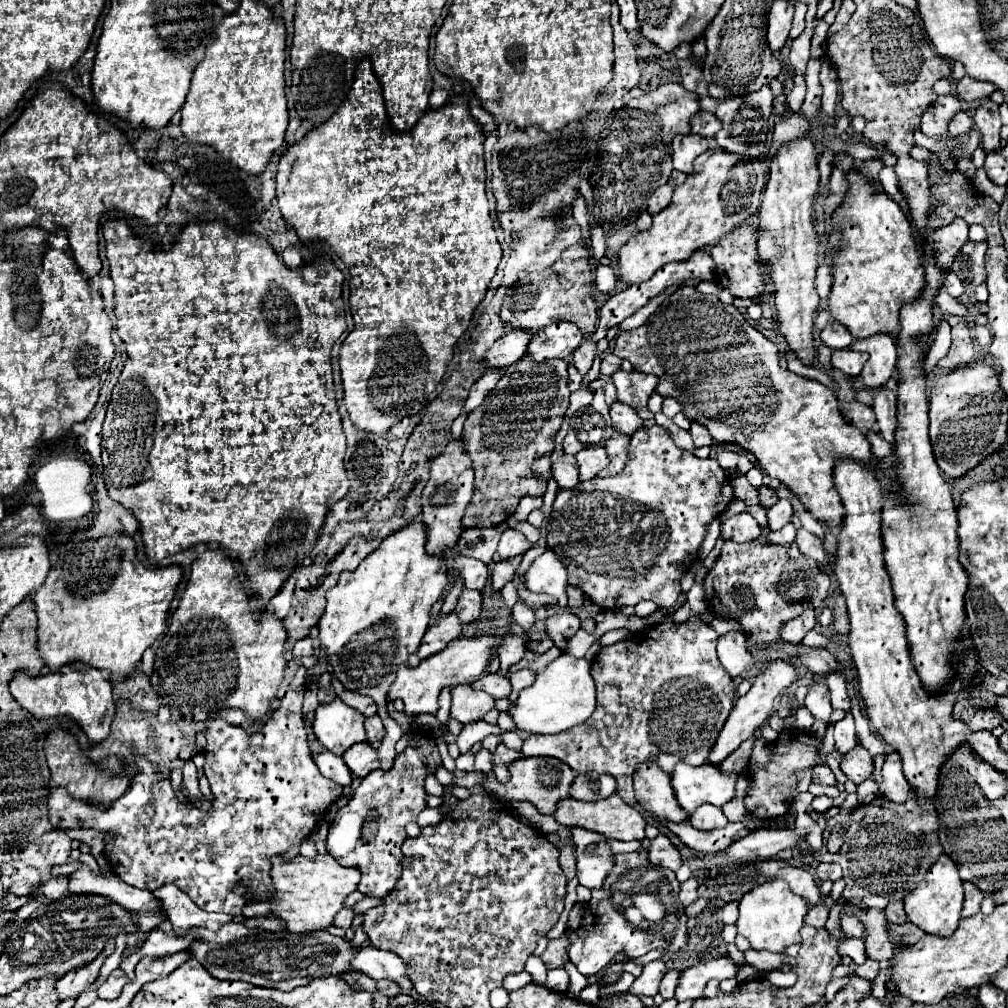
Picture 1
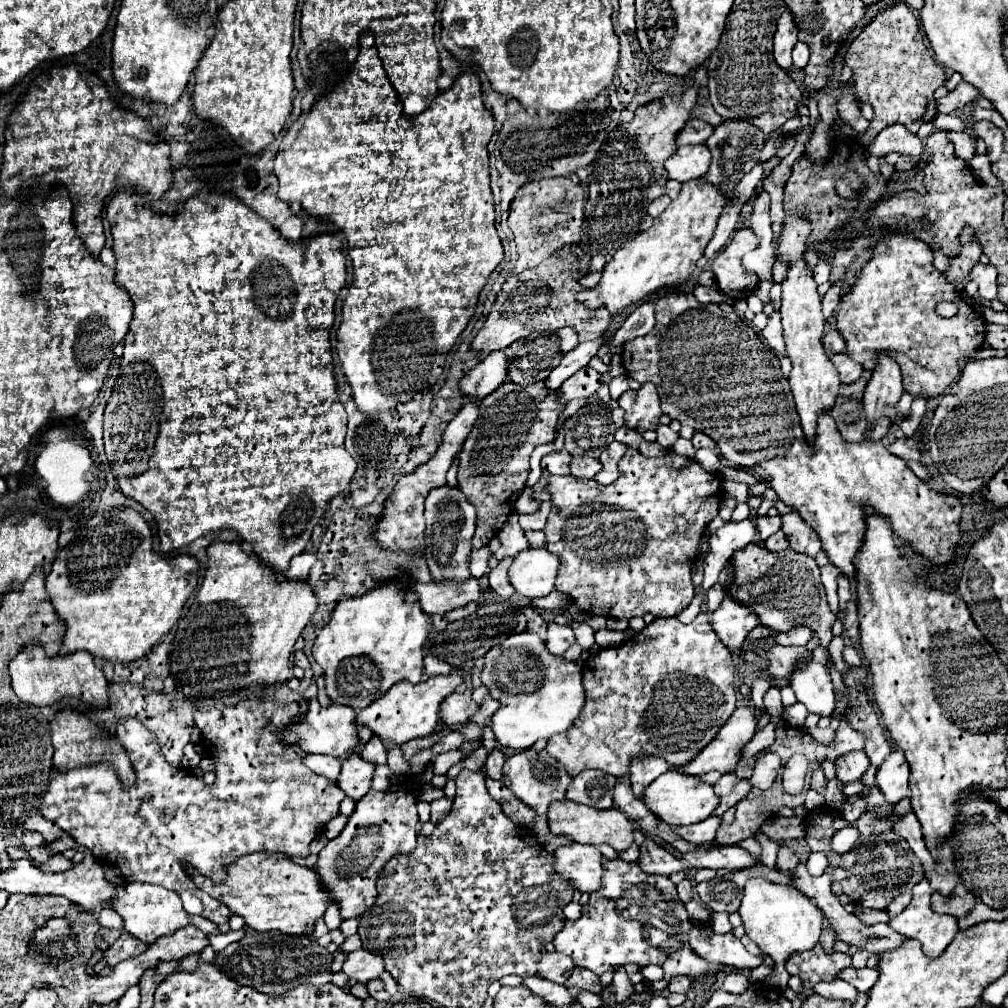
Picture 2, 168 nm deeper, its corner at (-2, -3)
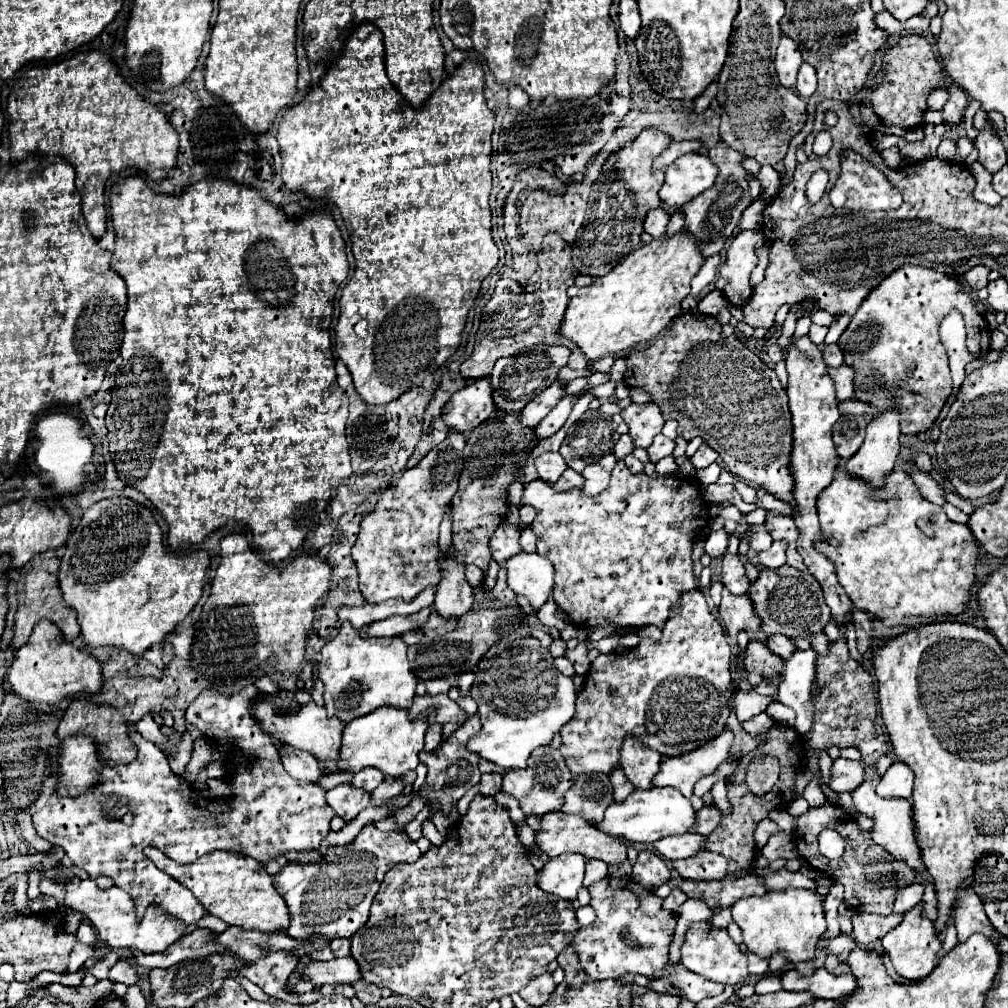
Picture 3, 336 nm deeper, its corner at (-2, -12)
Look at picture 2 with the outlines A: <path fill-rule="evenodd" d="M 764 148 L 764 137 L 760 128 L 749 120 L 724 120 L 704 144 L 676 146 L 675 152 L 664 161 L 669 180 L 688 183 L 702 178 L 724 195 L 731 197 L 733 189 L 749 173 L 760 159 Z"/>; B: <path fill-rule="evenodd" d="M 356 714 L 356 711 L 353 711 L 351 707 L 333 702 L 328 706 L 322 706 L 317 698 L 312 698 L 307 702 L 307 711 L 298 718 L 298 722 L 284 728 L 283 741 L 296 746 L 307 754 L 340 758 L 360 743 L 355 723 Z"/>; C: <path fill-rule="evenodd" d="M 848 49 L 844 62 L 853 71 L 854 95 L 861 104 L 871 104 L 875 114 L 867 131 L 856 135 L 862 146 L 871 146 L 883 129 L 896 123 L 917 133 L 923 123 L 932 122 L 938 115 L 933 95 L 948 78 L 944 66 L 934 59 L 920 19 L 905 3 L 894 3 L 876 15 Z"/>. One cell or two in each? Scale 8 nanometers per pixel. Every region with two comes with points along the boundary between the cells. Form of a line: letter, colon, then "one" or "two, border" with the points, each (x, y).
A: two, border (704, 143), (711, 155), (711, 159), (702, 178)
B: one
C: one

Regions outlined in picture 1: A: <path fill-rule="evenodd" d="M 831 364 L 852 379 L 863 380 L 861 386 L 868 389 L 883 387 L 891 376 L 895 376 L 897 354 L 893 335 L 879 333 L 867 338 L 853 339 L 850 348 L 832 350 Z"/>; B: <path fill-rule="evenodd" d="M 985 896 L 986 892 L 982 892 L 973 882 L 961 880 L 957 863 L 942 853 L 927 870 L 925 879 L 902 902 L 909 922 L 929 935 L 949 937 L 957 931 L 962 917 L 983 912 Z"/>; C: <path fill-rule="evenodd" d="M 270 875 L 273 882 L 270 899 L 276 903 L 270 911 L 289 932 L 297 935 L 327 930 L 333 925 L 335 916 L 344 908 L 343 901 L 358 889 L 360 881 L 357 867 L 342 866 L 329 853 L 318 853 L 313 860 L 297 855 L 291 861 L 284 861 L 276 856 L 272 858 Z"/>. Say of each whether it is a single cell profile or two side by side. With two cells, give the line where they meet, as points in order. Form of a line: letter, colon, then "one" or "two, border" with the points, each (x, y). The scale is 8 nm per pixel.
A: two, border (849, 348), (863, 351), (867, 356), (862, 365), (859, 378)
B: two, border (964, 881), (963, 899), (962, 916)
C: one

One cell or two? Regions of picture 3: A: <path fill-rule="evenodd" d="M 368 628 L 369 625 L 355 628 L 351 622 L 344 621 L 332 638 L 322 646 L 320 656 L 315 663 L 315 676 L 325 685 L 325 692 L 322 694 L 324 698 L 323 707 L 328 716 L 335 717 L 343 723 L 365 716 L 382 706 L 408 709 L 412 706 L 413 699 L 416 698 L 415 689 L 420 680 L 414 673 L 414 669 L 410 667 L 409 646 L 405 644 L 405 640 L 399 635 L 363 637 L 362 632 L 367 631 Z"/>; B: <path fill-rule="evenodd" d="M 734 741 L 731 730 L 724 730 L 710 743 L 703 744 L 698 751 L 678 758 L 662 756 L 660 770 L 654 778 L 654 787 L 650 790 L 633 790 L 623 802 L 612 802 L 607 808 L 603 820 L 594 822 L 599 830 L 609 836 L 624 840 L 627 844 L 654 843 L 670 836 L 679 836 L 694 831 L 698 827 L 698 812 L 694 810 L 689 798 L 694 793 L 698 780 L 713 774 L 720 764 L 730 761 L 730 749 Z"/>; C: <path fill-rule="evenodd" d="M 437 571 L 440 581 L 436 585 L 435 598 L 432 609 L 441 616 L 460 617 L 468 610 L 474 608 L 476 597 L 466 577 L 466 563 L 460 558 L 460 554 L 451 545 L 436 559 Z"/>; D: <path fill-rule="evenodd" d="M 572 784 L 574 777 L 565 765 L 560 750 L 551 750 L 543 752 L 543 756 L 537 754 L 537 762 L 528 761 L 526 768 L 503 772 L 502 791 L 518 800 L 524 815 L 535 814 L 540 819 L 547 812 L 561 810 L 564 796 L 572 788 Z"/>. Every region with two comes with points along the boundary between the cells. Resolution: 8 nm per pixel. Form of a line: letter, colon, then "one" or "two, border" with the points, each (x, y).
A: one
B: two, border (654, 787), (675, 787), (688, 799)
C: one
D: one

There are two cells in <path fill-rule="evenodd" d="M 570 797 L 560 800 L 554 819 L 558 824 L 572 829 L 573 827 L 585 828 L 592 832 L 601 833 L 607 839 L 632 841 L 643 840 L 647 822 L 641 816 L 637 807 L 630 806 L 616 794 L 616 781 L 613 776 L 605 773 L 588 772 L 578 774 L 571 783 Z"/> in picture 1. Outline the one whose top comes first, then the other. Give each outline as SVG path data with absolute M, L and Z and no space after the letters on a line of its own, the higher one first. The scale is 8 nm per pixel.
M605 773L578 774L571 783L570 798L583 802L596 802L616 794L616 781Z
M617 794L596 802L583 802L570 797L564 798L557 804L554 819L566 828L585 828L592 832L601 833L601 835L607 836L609 840L641 841L646 837L647 822L645 822L645 818L641 816L637 807L630 806Z

